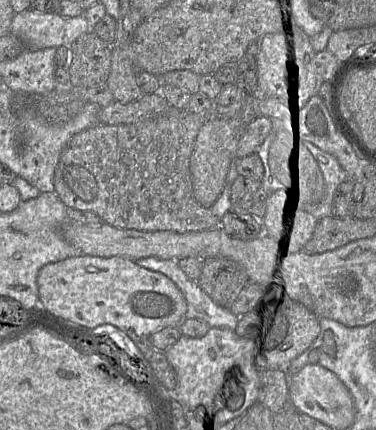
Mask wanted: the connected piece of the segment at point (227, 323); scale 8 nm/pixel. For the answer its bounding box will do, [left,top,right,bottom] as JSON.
[135,257,239,330]

